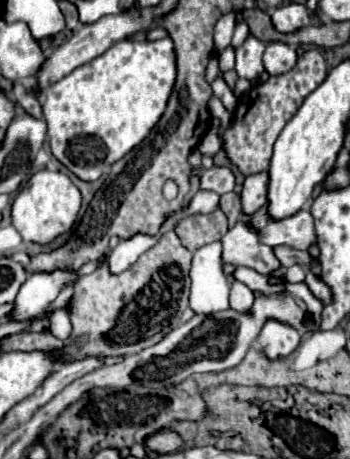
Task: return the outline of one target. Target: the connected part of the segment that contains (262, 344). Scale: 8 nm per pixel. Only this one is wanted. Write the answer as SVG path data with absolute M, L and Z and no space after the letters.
M269 320L263 326L258 338L252 342L251 347L264 350L268 358L276 358L276 356L292 354L298 344L300 344L300 334L294 328Z

